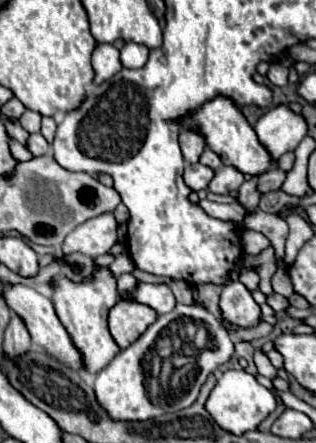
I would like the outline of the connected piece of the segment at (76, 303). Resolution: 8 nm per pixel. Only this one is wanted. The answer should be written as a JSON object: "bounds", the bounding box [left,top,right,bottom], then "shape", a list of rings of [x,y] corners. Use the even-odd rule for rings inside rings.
{"bounds":[52,268,120,374],"shape":[[[94,268],[94,282],[76,284],[66,276],[56,276],[54,284],[56,288],[54,288],[52,302],[54,302],[56,314],[60,322],[64,324],[72,344],[82,352],[82,360],[86,364],[84,370],[90,374],[96,374],[106,364],[110,364],[110,360],[120,352],[120,346],[112,338],[108,330],[108,322],[106,322],[108,310],[120,300],[116,292],[116,278],[110,274],[108,268]]]}

